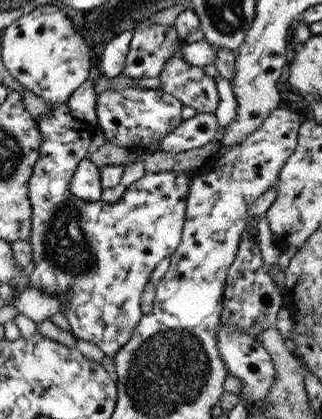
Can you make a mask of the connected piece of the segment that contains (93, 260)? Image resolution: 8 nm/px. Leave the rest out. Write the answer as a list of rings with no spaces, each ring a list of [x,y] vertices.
[[[62,102],[62,104],[48,104],[48,109],[50,109],[48,115],[44,114],[42,117],[36,119],[38,131],[42,135],[42,144],[38,148],[38,160],[34,162],[32,174],[30,174],[27,182],[27,196],[31,206],[30,238],[28,242],[30,243],[30,252],[32,253],[33,268],[26,274],[26,279],[28,279],[26,284],[28,287],[36,287],[40,291],[60,293],[62,299],[64,299],[64,310],[62,310],[62,313],[70,326],[69,330],[73,336],[91,342],[105,356],[112,358],[118,352],[118,349],[126,344],[126,341],[132,335],[132,331],[134,331],[134,327],[136,327],[138,321],[140,321],[140,317],[142,317],[140,310],[142,291],[144,285],[149,281],[149,275],[152,273],[152,269],[154,269],[156,263],[162,260],[162,258],[169,257],[180,242],[182,225],[185,221],[186,194],[188,194],[188,186],[190,186],[192,174],[188,175],[188,173],[174,171],[145,173],[140,179],[128,185],[124,191],[124,195],[112,205],[106,204],[106,202],[102,202],[100,199],[96,202],[84,202],[84,200],[72,196],[68,187],[70,187],[70,179],[78,162],[82,161],[82,158],[89,156],[88,146],[93,137],[93,133],[81,130],[78,120],[72,118],[69,114],[70,110],[68,110],[67,102]]]

